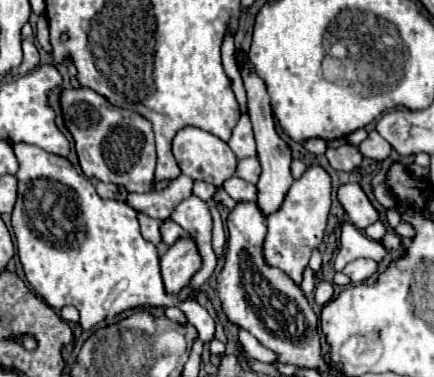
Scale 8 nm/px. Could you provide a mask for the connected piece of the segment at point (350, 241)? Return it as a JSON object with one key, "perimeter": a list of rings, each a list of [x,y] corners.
{"perimeter":[[[345,223],[341,231],[341,249],[335,259],[335,271],[341,271],[349,261],[357,257],[369,257],[381,263],[387,257],[387,249],[381,243],[363,237],[363,233],[357,231],[351,223]]]}

